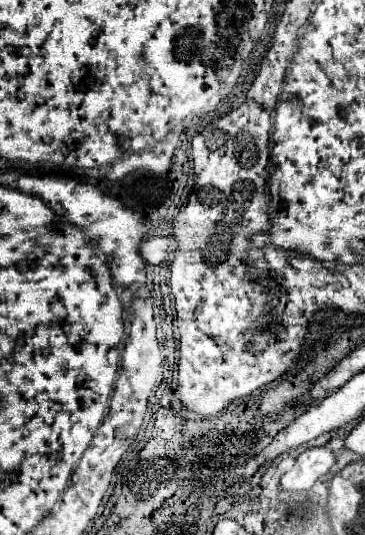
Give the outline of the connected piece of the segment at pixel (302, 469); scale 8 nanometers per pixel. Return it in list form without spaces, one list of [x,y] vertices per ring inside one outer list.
[[[308,447],[294,463],[294,467],[282,475],[280,487],[286,491],[310,489],[320,477],[324,477],[336,465],[336,455],[330,447]]]

